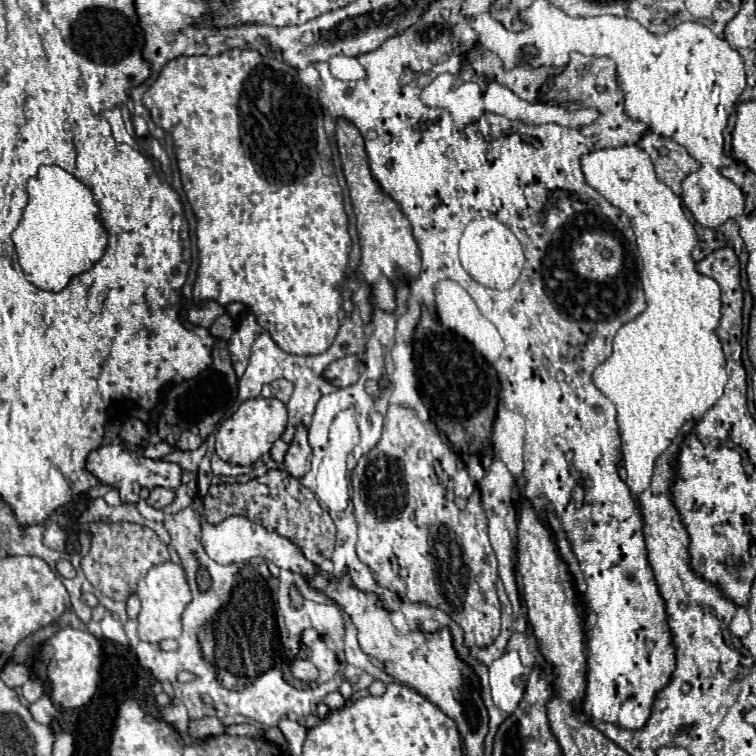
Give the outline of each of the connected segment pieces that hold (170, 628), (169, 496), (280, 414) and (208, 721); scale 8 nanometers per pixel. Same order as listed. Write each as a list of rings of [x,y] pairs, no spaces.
[[[173,547],[170,562],[154,566],[140,582],[138,582],[138,598],[142,602],[142,610],[138,614],[138,636],[144,642],[150,644],[158,644],[166,638],[178,638],[182,634],[182,612],[184,608],[190,604],[192,594],[188,588],[188,578],[186,578],[186,570],[182,566],[182,560]]]
[[[158,486],[158,488],[152,488],[152,490],[150,490],[148,504],[154,506],[154,508],[158,508],[158,510],[162,510],[162,508],[166,508],[168,504],[172,504],[174,498],[176,498],[176,492],[174,492],[174,490],[170,490],[170,488],[160,488],[160,486]]]
[[[252,398],[246,400],[230,418],[222,422],[216,432],[216,454],[228,464],[250,466],[270,452],[272,444],[282,436],[288,422],[286,404],[278,398]]]
[[[204,716],[200,720],[190,720],[188,734],[192,738],[208,738],[208,736],[220,736],[224,734],[224,724],[216,716]]]

